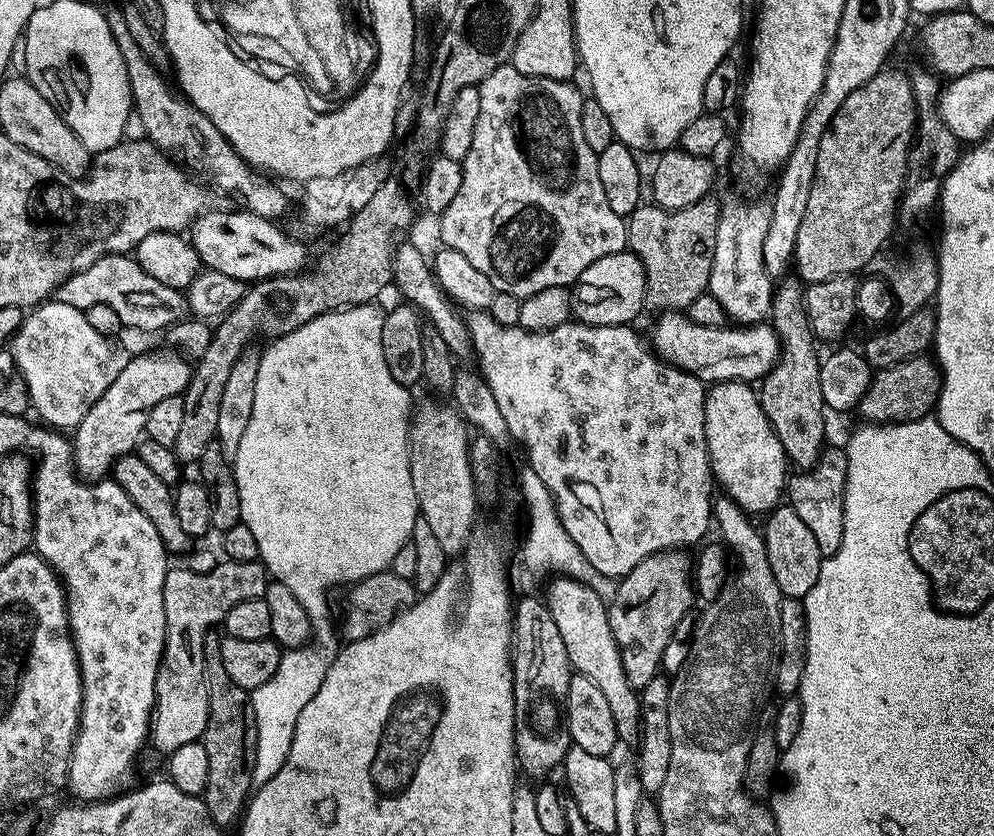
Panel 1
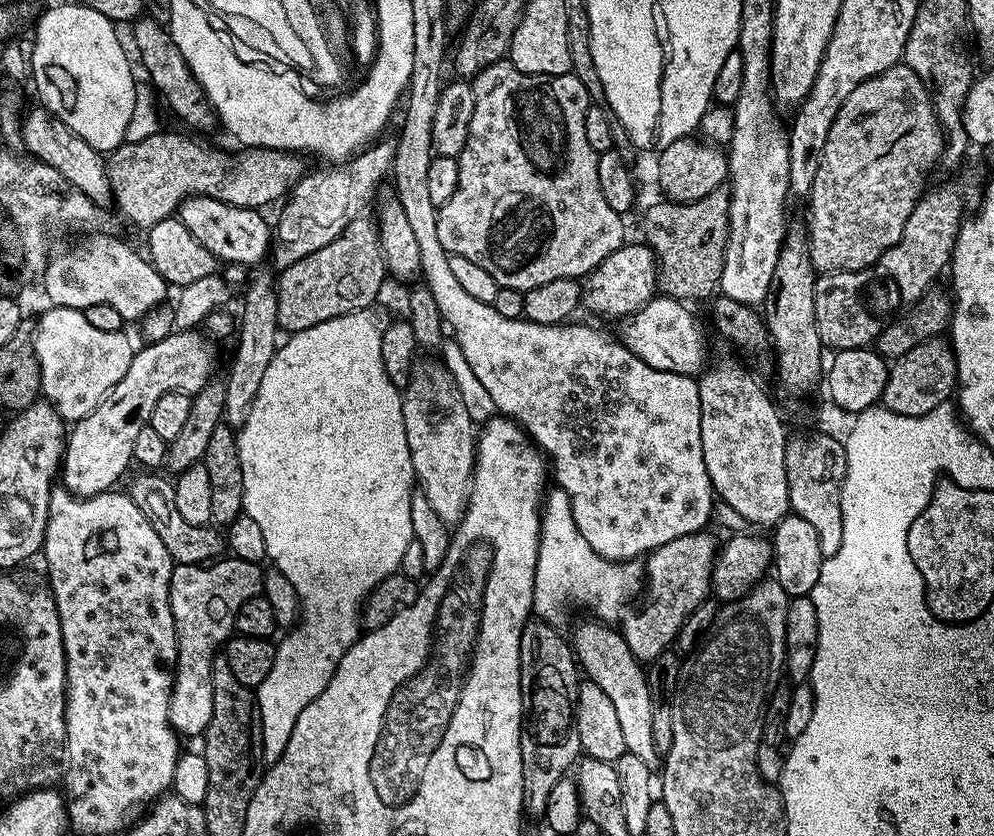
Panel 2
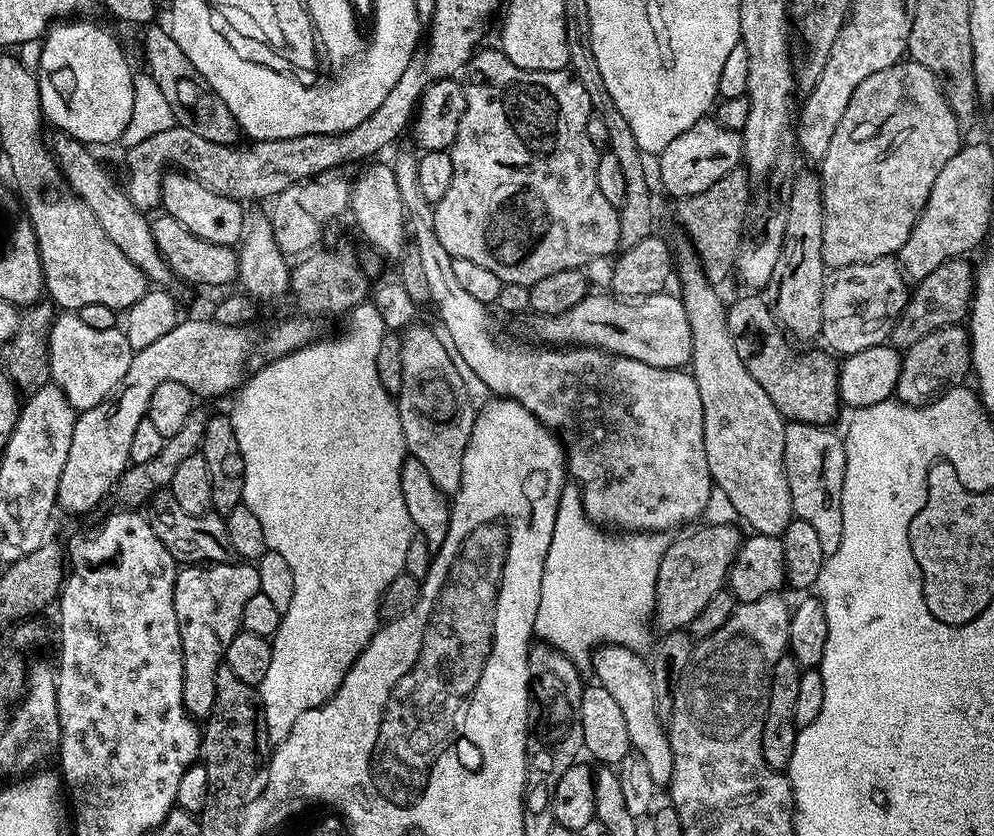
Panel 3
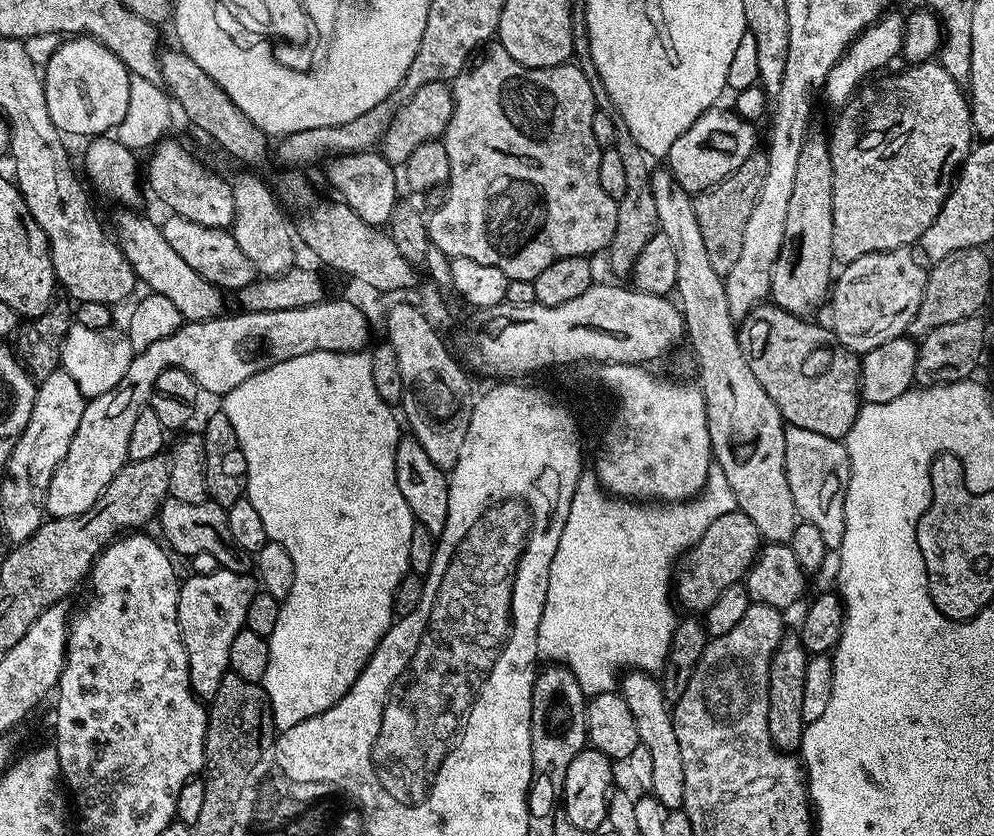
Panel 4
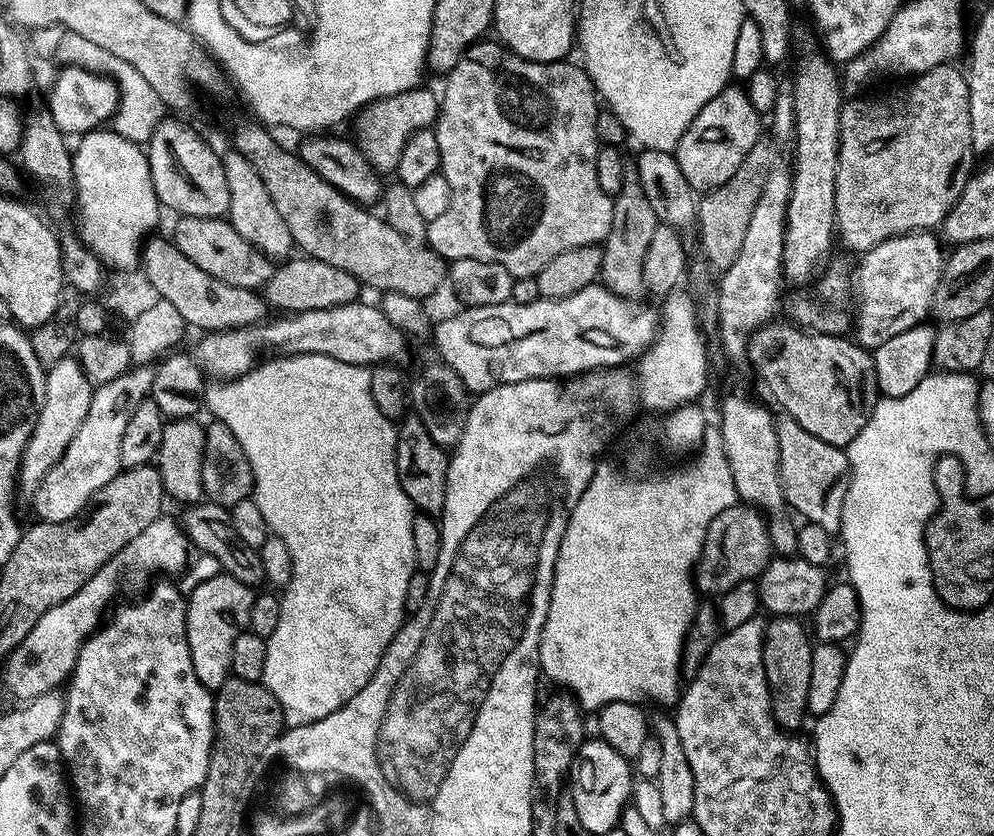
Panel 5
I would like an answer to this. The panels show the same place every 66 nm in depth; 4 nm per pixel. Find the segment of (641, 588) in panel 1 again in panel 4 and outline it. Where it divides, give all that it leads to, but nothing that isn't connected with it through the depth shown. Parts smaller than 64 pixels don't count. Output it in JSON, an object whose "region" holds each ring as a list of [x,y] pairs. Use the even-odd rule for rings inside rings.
{"region":[[[738,510],[722,514],[722,518],[710,522],[706,534],[702,534],[702,538],[698,538],[694,547],[688,549],[675,565],[674,596],[679,607],[688,608],[684,610],[692,614],[704,614],[728,586],[743,581],[761,544],[762,537],[754,522]]]}

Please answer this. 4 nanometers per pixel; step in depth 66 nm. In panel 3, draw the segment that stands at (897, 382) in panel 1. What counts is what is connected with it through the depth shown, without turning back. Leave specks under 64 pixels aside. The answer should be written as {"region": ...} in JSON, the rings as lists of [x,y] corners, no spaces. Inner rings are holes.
{"region":[[[963,327],[934,330],[934,334],[926,334],[926,338],[918,338],[914,346],[903,349],[895,399],[901,404],[921,408],[931,400],[938,399],[943,392],[963,385],[964,375],[969,375],[971,366],[972,351]]]}

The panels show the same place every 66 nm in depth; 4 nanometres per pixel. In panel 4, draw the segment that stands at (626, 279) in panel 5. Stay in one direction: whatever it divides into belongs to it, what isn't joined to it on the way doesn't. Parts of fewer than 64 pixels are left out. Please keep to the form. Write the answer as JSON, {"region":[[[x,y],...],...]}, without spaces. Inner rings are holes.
{"region":[[[617,115],[612,116],[612,125],[616,135],[616,149],[622,161],[622,167],[626,173],[626,194],[617,203],[618,226],[614,230],[612,243],[606,249],[608,264],[616,276],[627,277],[631,273],[638,254],[642,254],[642,246],[650,242],[652,236],[658,232],[658,209],[654,206],[654,194],[652,193],[652,168],[650,158],[638,146],[638,142],[632,140],[630,130],[626,130],[626,122]]]}

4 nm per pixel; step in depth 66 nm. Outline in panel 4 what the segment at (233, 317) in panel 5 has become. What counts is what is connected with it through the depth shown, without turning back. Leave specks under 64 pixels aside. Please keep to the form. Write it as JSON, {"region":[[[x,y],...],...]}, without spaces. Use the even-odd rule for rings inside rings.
{"region":[[[124,210],[116,220],[116,232],[114,239],[120,245],[122,254],[126,262],[134,270],[137,281],[146,286],[149,293],[162,295],[168,301],[174,303],[180,312],[183,321],[192,323],[194,321],[213,320],[213,318],[223,313],[225,293],[221,289],[215,288],[202,274],[198,274],[174,249],[167,244],[164,237],[164,229],[159,223],[147,220],[144,216],[139,216],[136,210]]]}

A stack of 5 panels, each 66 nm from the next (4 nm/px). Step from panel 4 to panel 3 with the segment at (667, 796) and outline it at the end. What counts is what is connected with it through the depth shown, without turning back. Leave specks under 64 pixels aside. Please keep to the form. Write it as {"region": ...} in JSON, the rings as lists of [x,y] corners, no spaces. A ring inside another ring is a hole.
{"region":[[[601,646],[596,649],[590,661],[590,668],[591,671],[596,671],[595,683],[602,685],[617,700],[618,706],[622,709],[632,747],[638,754],[642,754],[654,784],[656,786],[671,784],[674,774],[674,754],[668,741],[665,721],[661,720],[658,714],[651,663],[641,653],[633,652],[631,648]]]}

